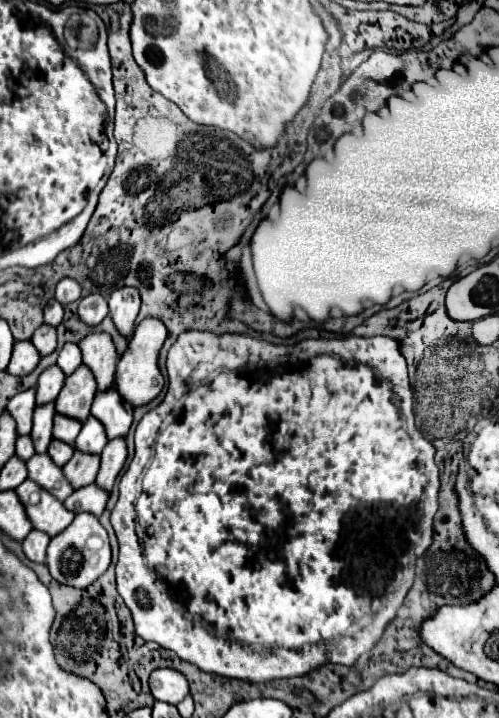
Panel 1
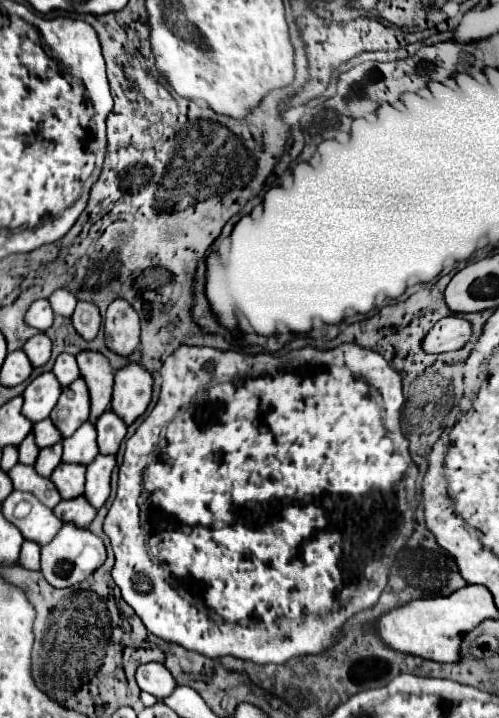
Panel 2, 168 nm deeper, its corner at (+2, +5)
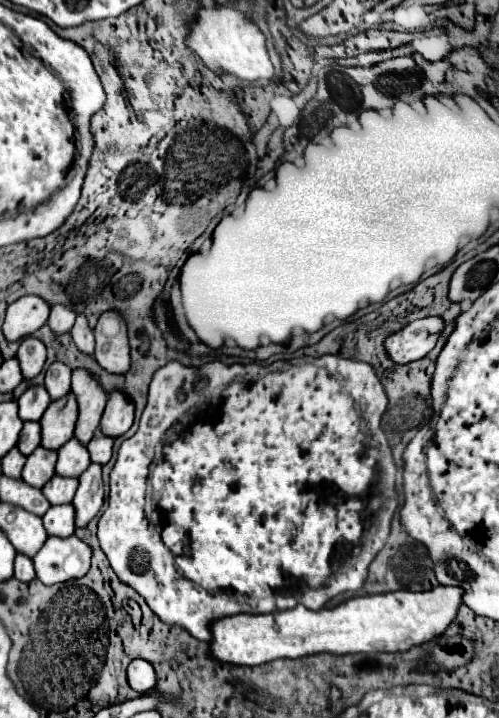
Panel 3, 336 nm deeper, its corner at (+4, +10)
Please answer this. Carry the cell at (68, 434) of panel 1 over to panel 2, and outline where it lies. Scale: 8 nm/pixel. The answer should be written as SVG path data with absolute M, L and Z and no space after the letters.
M44 419L44 421L40 421L40 423L34 423L34 429L32 429L32 431L34 431L34 435L36 435L36 445L40 445L40 449L62 441L60 431L56 429L56 425L54 425L50 419Z

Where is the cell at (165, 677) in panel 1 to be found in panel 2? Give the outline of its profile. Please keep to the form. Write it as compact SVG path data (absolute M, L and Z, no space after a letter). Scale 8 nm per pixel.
M144 663L144 665L140 665L138 671L136 671L136 681L138 681L142 691L146 691L146 693L150 693L150 695L154 695L158 699L170 697L172 689L178 687L172 673L160 663Z

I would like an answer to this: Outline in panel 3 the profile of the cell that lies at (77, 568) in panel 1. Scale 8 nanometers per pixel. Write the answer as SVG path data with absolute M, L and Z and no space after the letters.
M50 536L40 552L32 558L36 578L46 584L60 584L82 578L90 568L92 550L80 538L70 536L66 540Z

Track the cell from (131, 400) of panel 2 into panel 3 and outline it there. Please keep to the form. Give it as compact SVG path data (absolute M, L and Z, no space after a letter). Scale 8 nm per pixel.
M112 392L100 422L100 432L104 436L118 438L130 430L132 422L134 422L134 404L130 404L130 400L120 392Z

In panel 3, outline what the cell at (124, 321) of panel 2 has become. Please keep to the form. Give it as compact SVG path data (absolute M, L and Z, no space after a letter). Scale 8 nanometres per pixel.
M104 312L94 328L96 362L110 374L126 374L130 368L130 348L126 344L126 324L118 312Z

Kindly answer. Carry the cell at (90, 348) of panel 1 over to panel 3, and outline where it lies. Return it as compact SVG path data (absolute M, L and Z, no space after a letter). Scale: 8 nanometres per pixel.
M80 368L72 372L72 392L78 400L78 422L74 438L86 446L100 424L106 406L106 394L94 376Z

